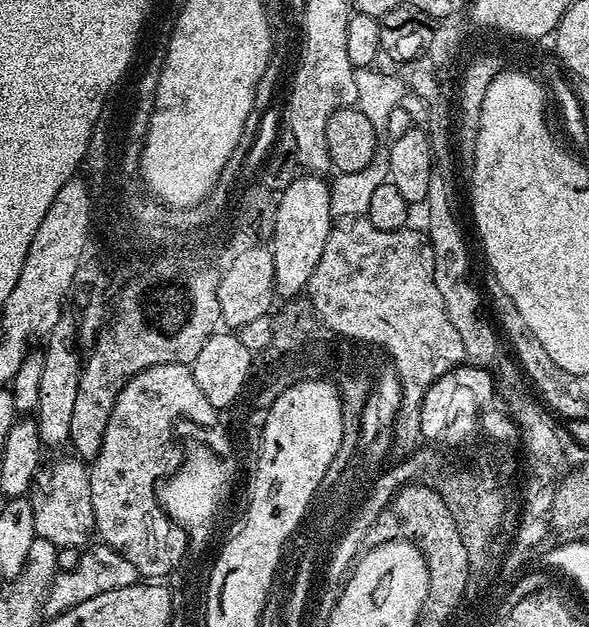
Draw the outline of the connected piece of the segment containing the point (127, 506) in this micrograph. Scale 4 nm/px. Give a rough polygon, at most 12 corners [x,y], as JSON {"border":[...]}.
{"border":[[192,366],[124,382],[87,466],[95,532],[141,578],[189,552],[156,482],[218,410]]}

